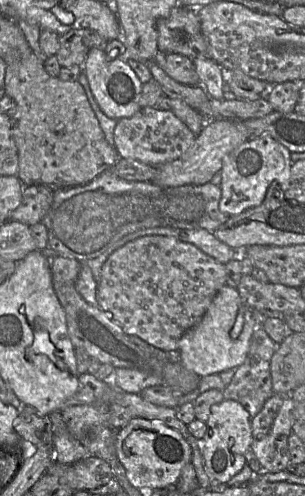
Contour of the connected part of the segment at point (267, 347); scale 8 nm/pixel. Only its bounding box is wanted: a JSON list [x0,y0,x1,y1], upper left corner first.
[222,324,277,418]

